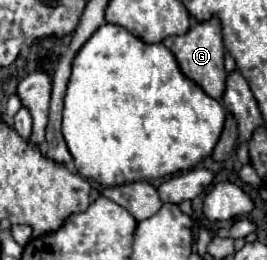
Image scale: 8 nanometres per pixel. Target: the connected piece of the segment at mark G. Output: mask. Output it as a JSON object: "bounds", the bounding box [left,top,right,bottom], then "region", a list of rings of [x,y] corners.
{"bounds":[169,18,225,102],"region":[[[211,18],[207,22],[199,22],[195,24],[187,34],[183,36],[175,36],[173,38],[173,46],[169,48],[175,54],[175,60],[179,62],[181,72],[193,80],[199,88],[203,88],[203,92],[215,100],[221,102],[223,92],[225,92],[225,66],[223,66],[223,56],[225,56],[225,48],[223,48],[223,36],[221,36],[221,26],[217,18]]]}

